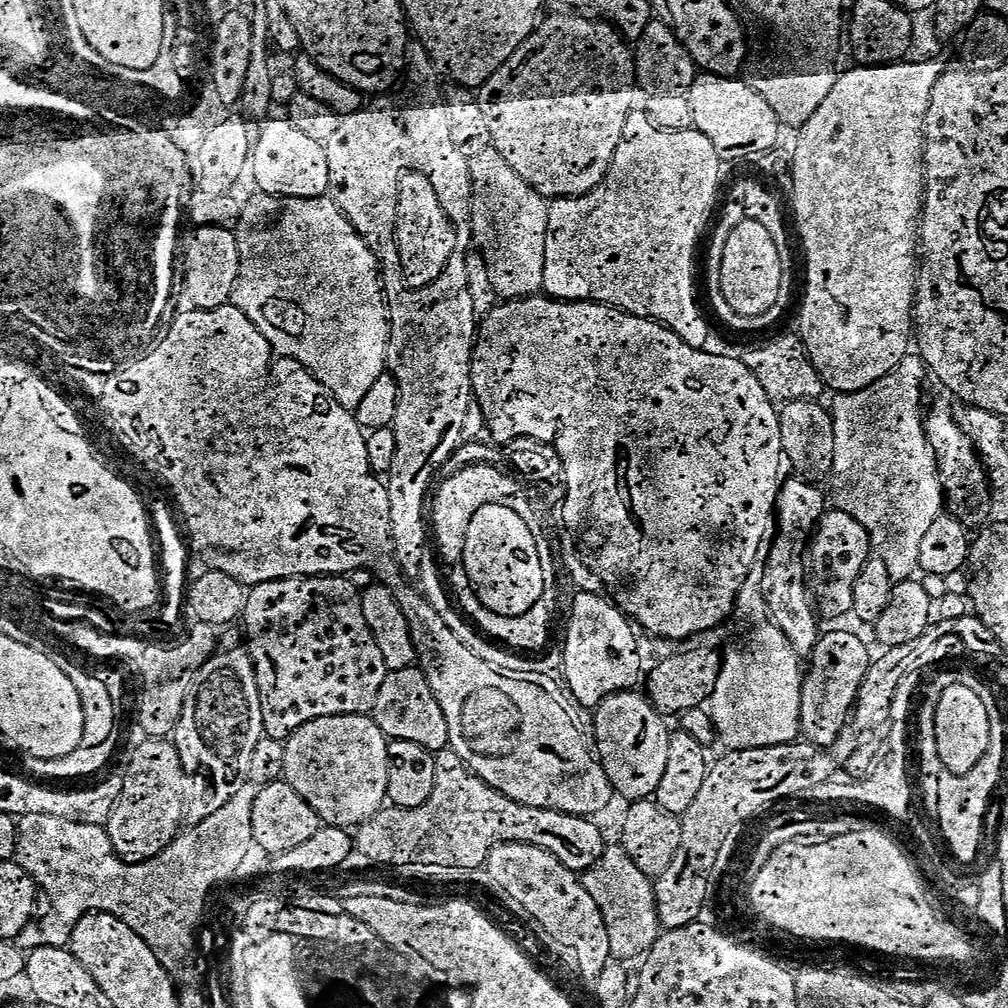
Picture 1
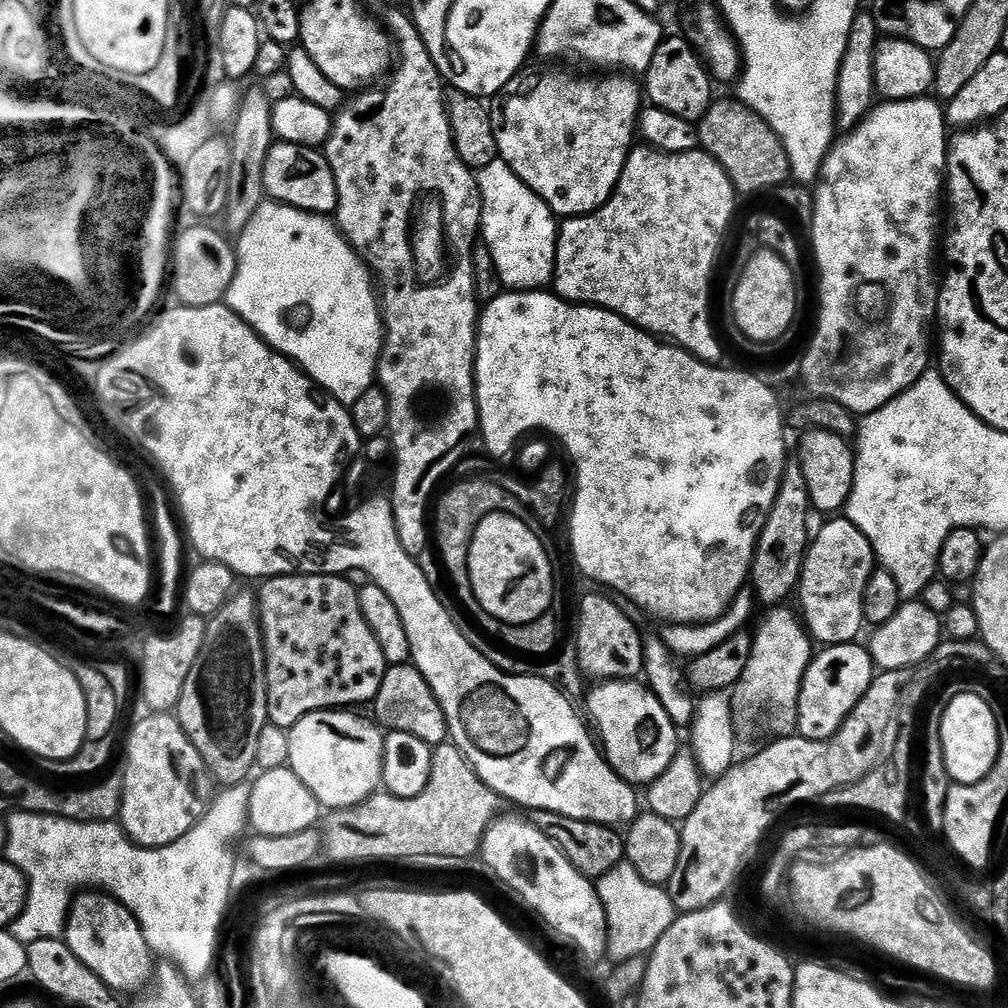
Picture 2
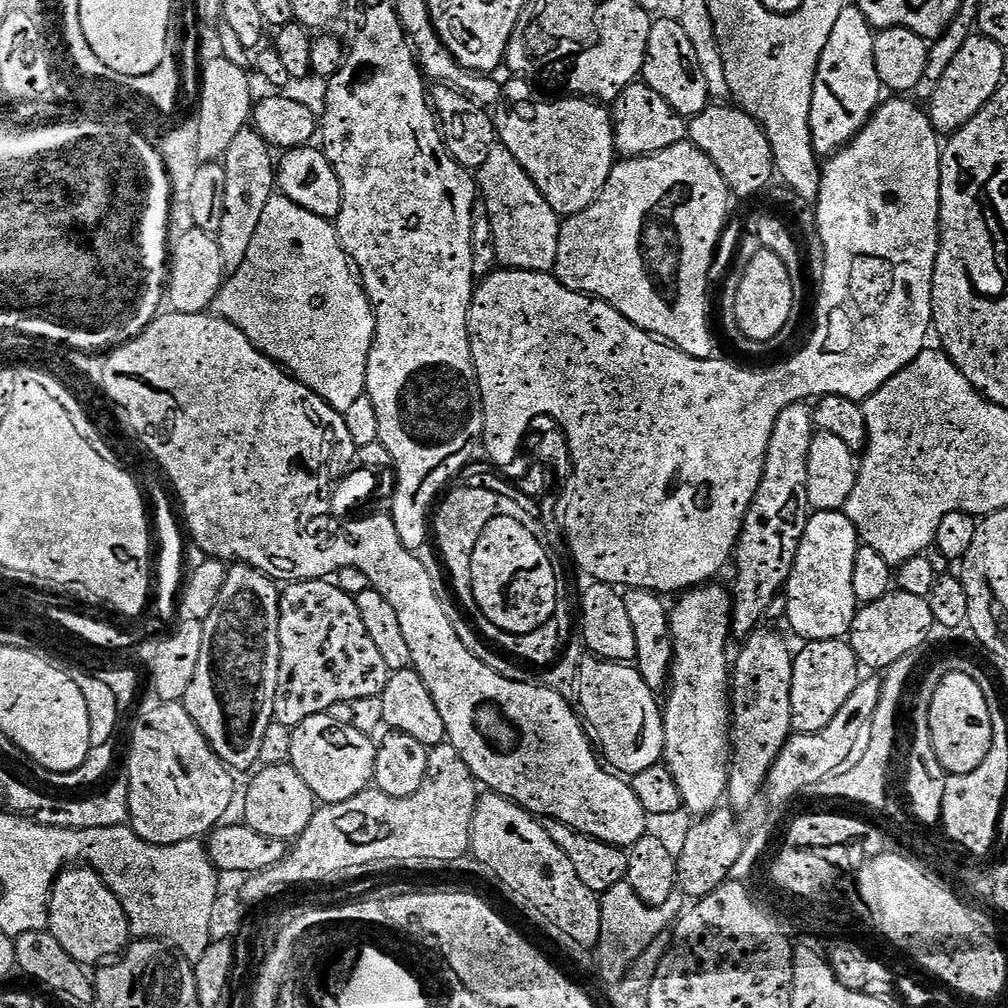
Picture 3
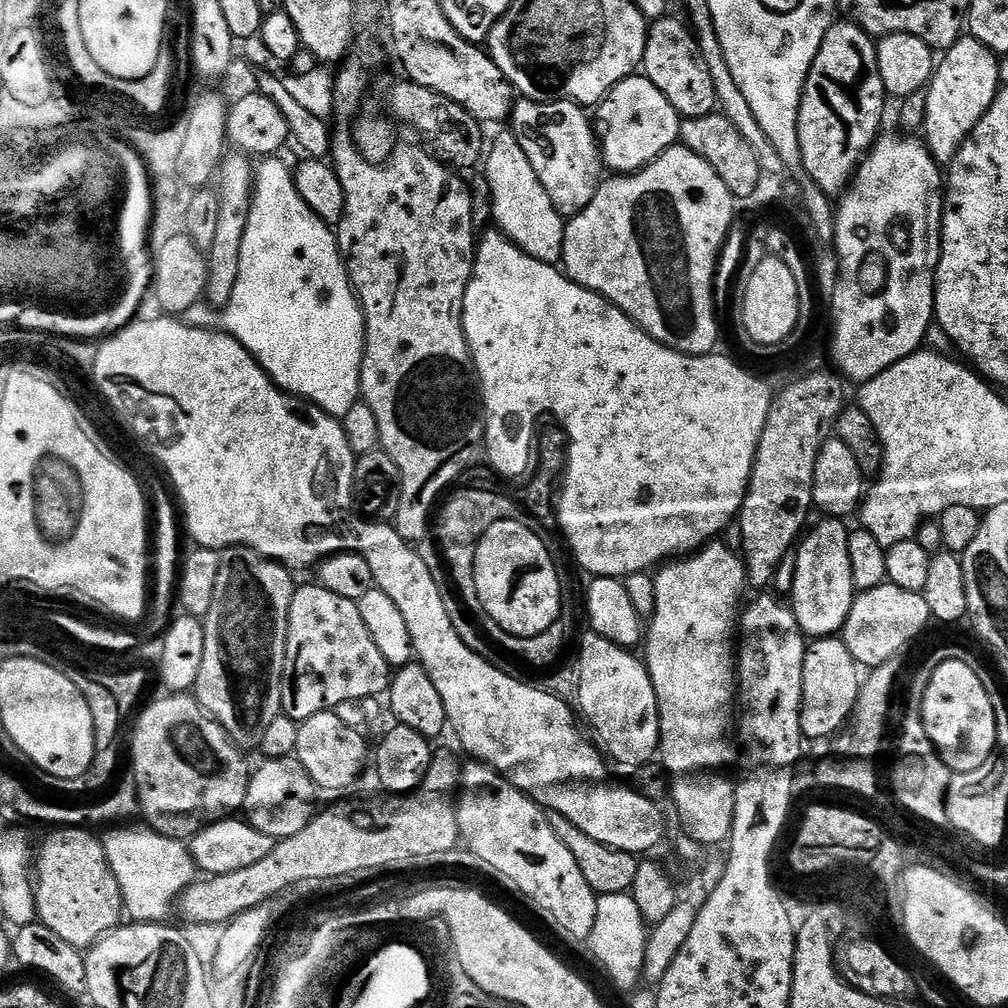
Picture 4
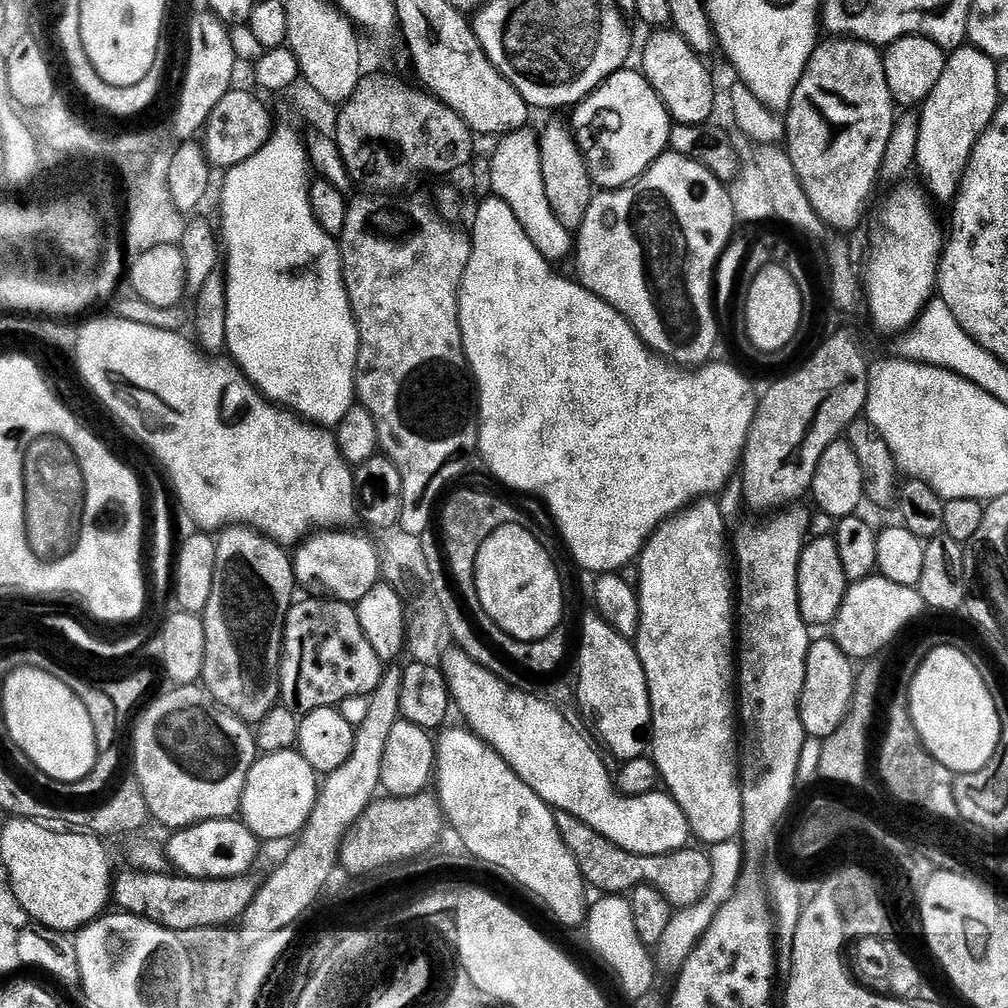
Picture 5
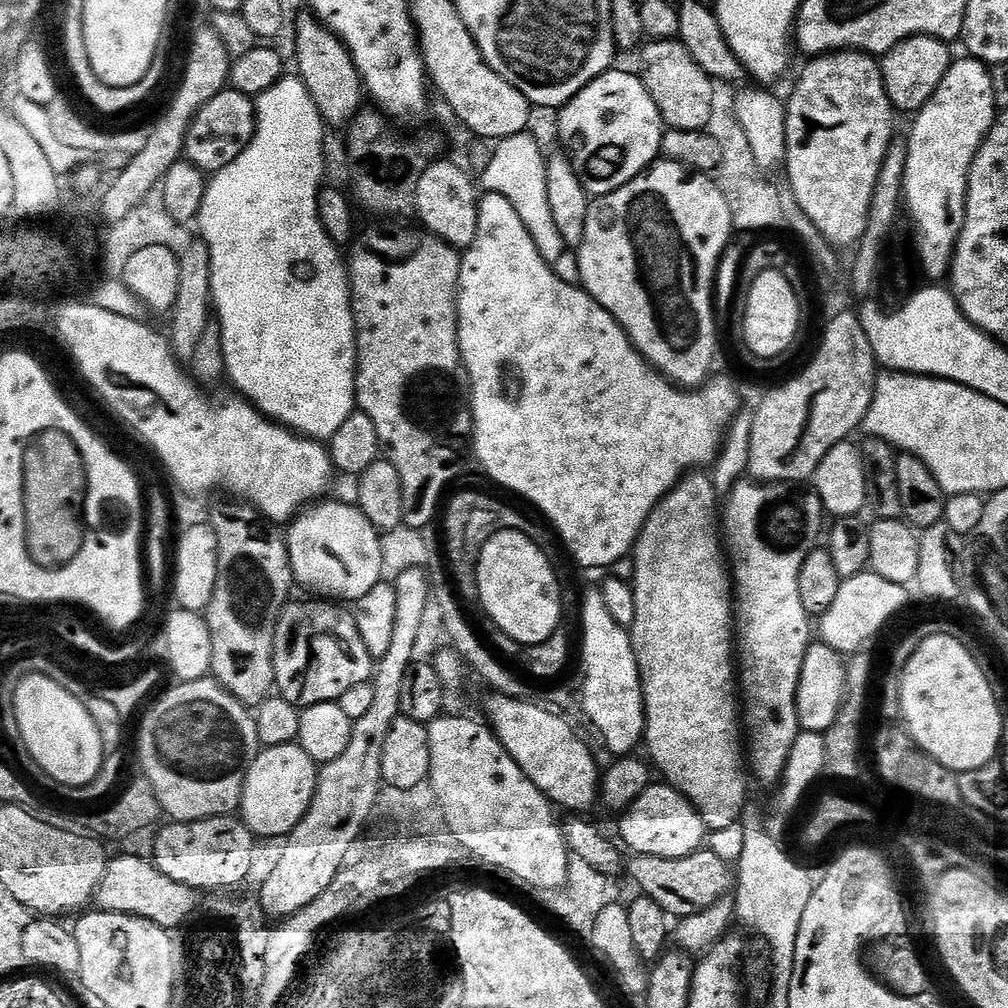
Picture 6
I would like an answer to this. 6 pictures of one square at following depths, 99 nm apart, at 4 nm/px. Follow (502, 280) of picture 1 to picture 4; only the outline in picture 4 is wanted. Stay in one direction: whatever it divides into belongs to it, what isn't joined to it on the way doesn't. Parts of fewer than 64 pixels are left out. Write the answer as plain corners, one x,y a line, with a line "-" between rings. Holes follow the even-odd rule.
515,135
504,136
496,145
491,145
486,156
488,167
486,173
492,191
492,220
495,227
500,229
512,243
517,244
527,256
533,256
536,260
541,260
543,264
559,265
564,259
564,230
566,227
565,217
554,206
550,194
542,186
538,174
526,150
521,146
519,139

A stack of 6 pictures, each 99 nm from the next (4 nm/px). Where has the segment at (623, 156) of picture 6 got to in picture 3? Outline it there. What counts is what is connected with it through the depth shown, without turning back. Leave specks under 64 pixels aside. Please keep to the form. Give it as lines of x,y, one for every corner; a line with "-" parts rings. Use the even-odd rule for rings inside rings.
633,82
614,104
616,151
628,158
661,152
688,140
688,120
679,116
666,101
643,82

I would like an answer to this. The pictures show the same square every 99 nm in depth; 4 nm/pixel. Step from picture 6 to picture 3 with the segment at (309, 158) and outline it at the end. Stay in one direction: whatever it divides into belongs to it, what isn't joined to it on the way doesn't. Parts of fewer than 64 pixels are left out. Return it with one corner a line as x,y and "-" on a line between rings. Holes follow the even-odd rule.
272,195
270,202
266,202
266,210
262,210
258,230
254,230
254,242
250,242
250,250
246,254
242,266
225,279
220,293
216,296
216,301
212,303
210,308
215,315
222,317
223,320
229,320
234,326
238,326
238,330
242,330
250,338
252,344
255,344
270,359
287,369
308,389
322,397
327,404
334,406
334,410
344,413
346,410
350,410
353,402
358,402
358,398
365,395
368,386
366,382
368,355
372,349
372,340
376,337
376,316
372,312
372,303
369,302
368,295
364,293
364,285
354,271
351,259
344,253
344,248
340,245
333,221
324,220
318,214
310,214
310,210
290,202
282,195

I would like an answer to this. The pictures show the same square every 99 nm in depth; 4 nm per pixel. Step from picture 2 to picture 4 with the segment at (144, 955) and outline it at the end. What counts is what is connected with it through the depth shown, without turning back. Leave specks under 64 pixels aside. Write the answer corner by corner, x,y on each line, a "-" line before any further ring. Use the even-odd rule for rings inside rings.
61,827
39,846
34,860
36,915
58,938
81,950
91,949
97,940
108,935
125,915
124,896
110,870
104,841
87,828

